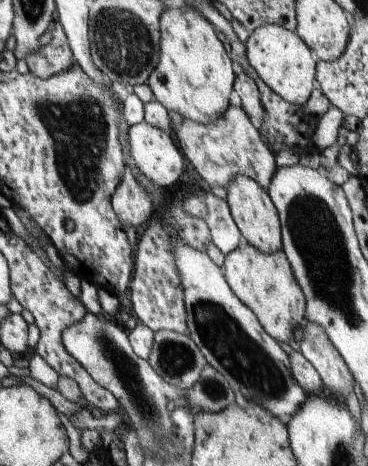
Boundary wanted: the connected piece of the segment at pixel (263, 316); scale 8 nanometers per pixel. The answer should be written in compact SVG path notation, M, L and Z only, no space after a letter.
M242 240L236 250L225 255L222 271L231 289L255 311L264 330L275 338L276 342L288 344L293 337L299 338L301 326L306 322L306 298L300 284L296 282L295 272L287 255L283 252L266 254Z

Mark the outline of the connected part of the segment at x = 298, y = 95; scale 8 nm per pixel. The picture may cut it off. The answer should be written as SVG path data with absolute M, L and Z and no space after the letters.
M276 24L260 26L252 34L249 34L245 44L245 56L249 65L252 66L260 78L280 94L280 98L285 98L296 106L303 106L308 102L314 84L316 84L316 60L312 58L312 50L297 35L295 31L290 31L287 27Z

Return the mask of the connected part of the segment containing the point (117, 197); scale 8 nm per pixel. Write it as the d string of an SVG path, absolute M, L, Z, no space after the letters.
M126 166L123 180L120 181L111 198L115 212L123 220L124 226L140 228L154 215L155 202L148 194L146 186L140 186L132 174L132 168Z

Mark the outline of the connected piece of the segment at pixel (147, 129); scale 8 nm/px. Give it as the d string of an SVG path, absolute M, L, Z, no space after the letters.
M145 120L129 129L130 156L140 172L161 189L178 182L184 170L184 156L168 131Z

